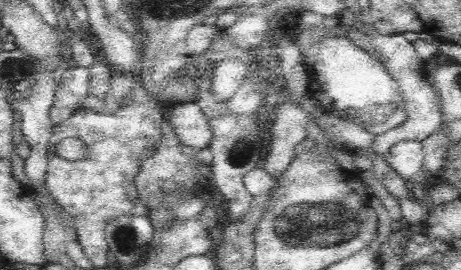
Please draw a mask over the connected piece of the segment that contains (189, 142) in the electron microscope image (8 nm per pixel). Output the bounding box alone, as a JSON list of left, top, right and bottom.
[167,101,213,150]

